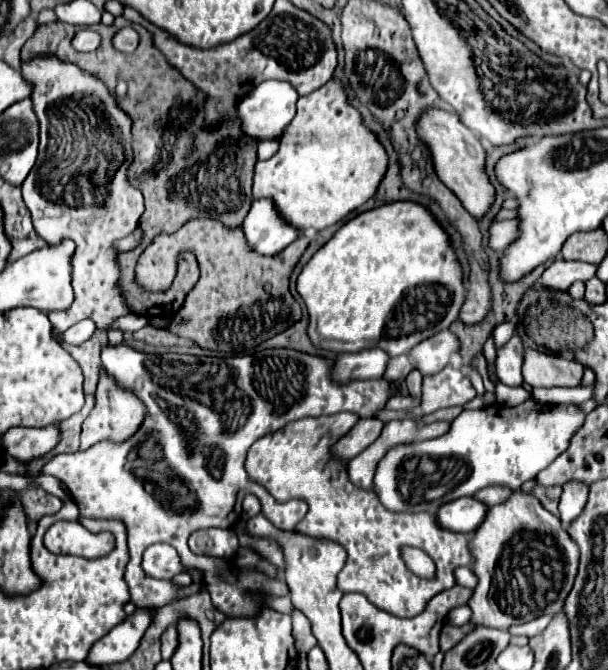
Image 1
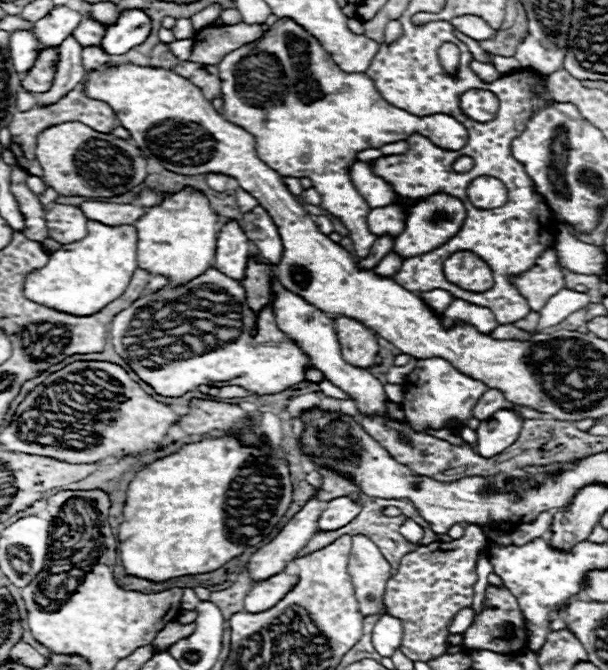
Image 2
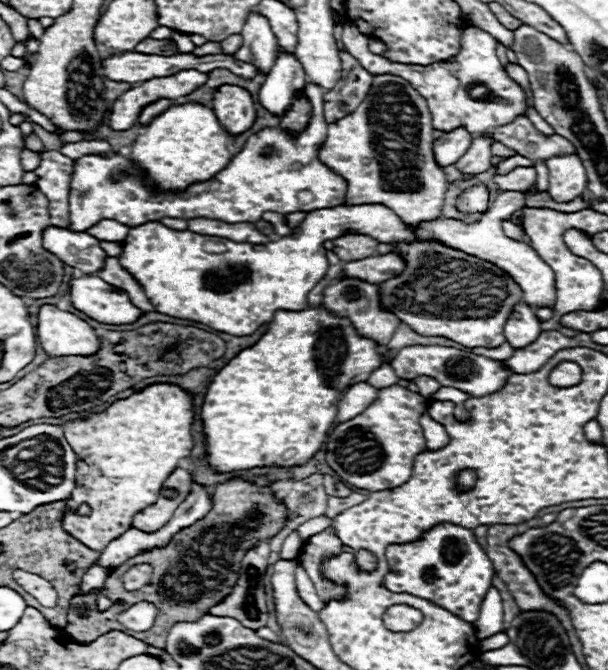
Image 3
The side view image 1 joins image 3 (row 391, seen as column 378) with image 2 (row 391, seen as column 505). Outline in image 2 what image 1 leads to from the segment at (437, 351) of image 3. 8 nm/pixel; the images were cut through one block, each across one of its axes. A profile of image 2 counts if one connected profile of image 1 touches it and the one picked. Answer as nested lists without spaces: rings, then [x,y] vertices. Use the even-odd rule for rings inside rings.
[[[426,358],[418,360],[416,368],[412,370],[412,376],[406,378],[406,394],[402,400],[402,410],[406,412],[406,418],[414,430],[422,430],[426,426],[442,428],[448,420],[468,420],[472,418],[472,408],[478,402],[478,398],[488,390],[488,386],[480,380],[474,380],[460,370],[456,370],[450,362],[442,358]]]

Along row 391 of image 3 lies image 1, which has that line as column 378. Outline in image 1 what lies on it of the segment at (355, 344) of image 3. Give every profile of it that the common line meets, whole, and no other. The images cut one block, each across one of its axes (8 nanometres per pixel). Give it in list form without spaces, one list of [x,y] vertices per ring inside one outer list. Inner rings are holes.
[[[394,202],[362,212],[346,222],[302,268],[296,290],[308,310],[308,338],[316,348],[344,354],[382,348],[390,358],[408,354],[418,342],[446,330],[464,302],[462,272],[446,232],[420,204]]]

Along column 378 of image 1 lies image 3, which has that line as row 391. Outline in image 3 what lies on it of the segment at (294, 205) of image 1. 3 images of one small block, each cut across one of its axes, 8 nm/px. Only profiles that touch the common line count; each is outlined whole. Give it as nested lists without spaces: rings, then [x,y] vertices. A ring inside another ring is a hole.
[[[152,384],[126,400],[116,400],[100,414],[68,422],[64,438],[76,452],[76,486],[66,500],[62,528],[98,552],[130,530],[132,518],[158,500],[164,480],[178,460],[190,454],[192,420],[190,394],[174,384]],[[80,504],[90,506],[88,516],[76,514]]]

